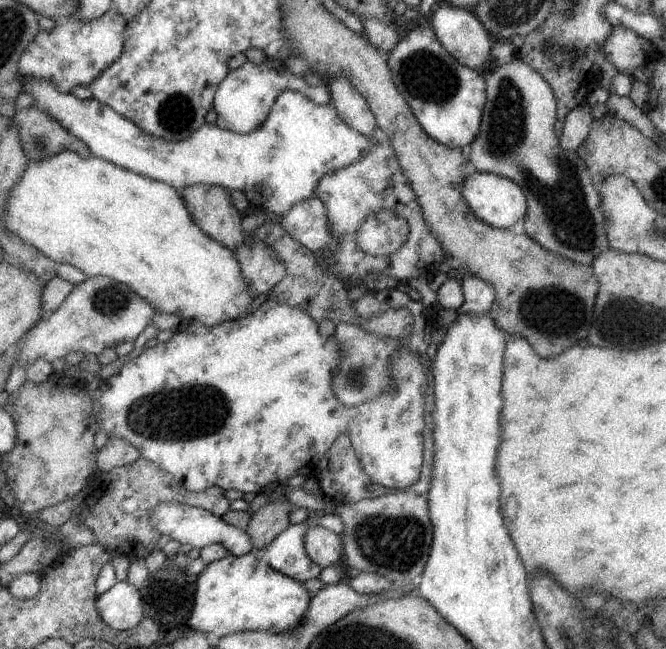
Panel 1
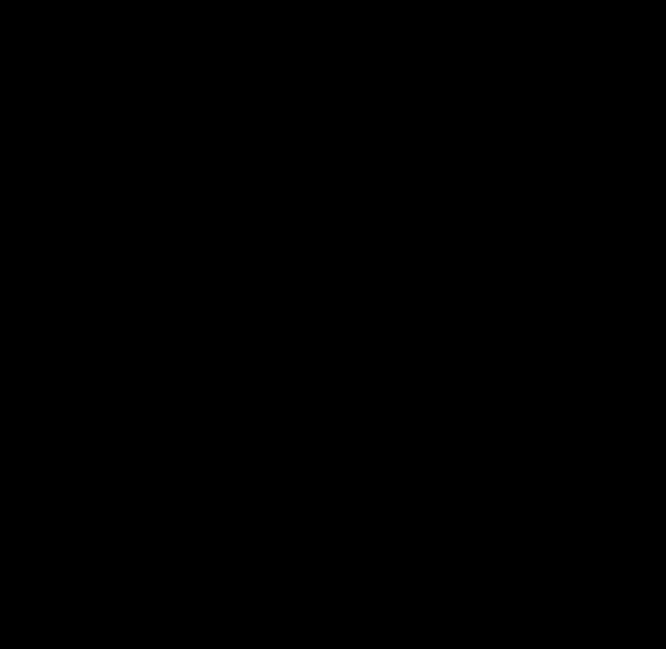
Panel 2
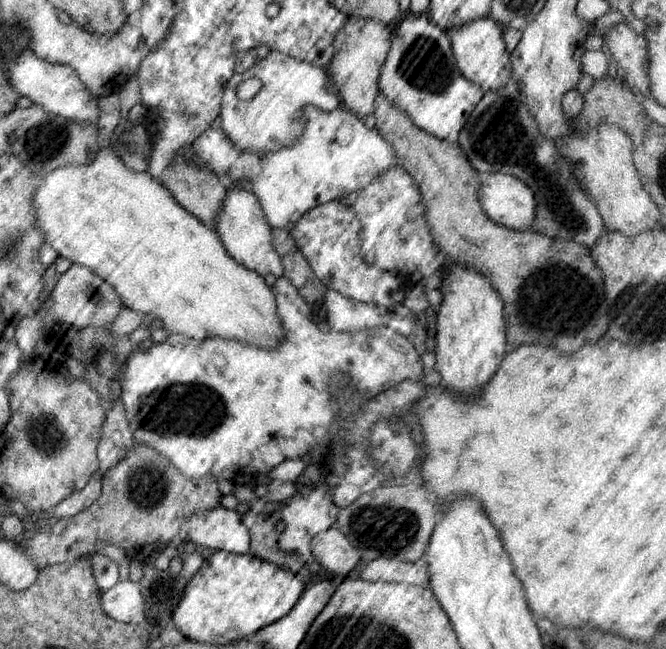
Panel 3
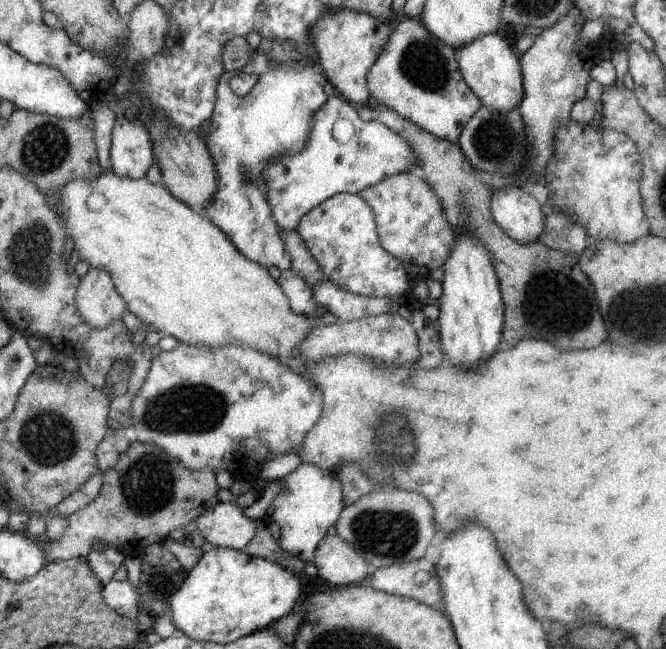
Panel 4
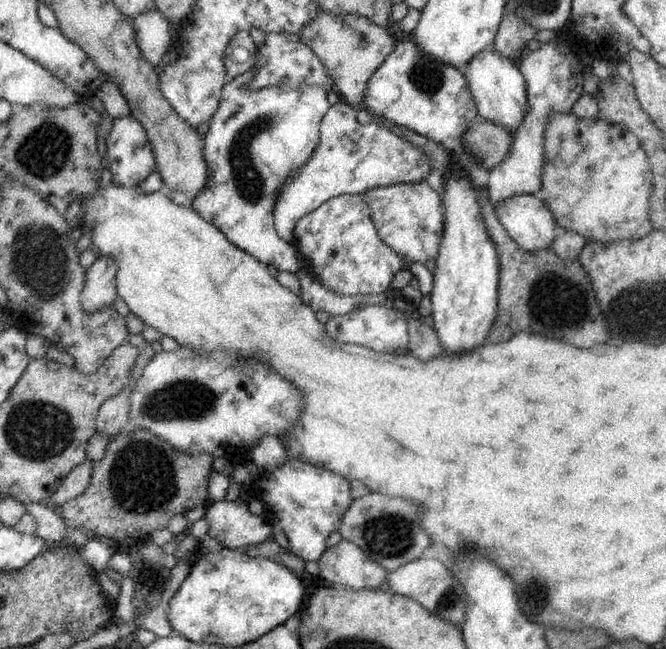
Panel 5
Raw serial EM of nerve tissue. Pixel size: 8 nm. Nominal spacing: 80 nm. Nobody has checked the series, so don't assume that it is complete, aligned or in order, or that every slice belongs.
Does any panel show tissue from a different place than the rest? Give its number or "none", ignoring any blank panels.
none

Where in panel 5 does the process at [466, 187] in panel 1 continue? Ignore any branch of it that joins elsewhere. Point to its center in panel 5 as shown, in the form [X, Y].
[525, 218]

